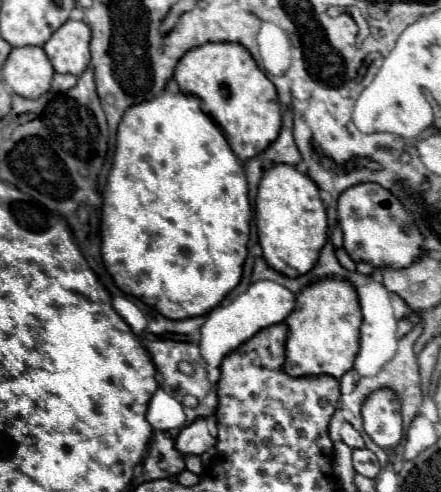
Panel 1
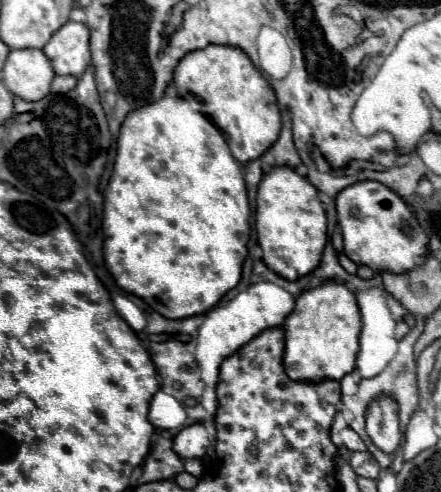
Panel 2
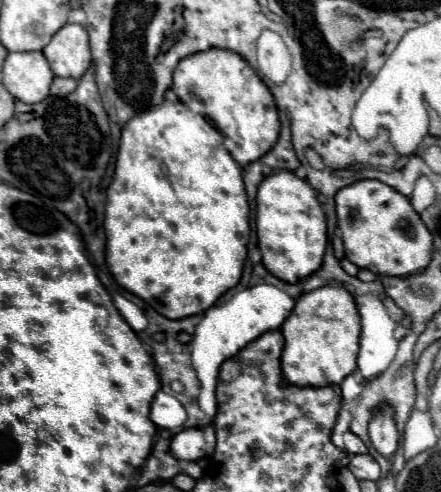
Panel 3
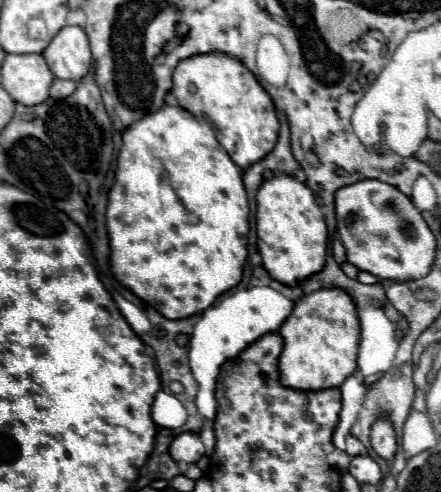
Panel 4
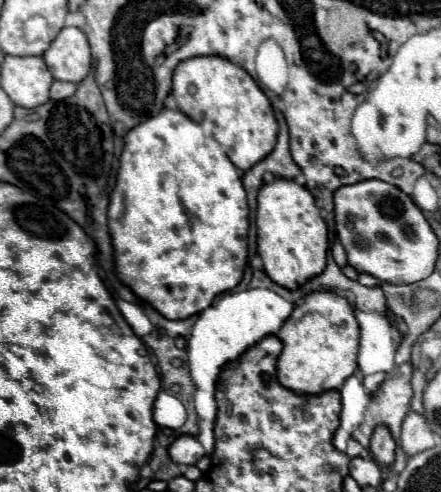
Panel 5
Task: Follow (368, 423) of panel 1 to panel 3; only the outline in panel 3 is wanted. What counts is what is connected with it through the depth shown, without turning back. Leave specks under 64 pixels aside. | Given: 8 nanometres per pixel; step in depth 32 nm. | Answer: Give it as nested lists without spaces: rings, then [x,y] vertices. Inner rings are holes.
[[[382,408],[376,412],[376,416],[372,418],[372,422],[368,426],[368,432],[370,432],[372,446],[384,458],[392,458],[392,454],[398,448],[398,430],[396,430],[390,408]]]

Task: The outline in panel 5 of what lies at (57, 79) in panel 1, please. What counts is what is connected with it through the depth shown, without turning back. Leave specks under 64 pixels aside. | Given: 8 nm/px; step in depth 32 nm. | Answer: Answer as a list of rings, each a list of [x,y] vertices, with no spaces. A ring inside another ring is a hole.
[[[54,82],[52,88],[50,88],[50,98],[60,102],[60,100],[70,98],[74,92],[76,92],[76,84],[72,84],[72,82]]]

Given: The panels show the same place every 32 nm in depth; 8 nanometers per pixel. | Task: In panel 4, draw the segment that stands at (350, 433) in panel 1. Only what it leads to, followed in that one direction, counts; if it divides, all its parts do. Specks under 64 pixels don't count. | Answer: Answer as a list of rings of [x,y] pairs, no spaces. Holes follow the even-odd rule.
[[[348,436],[348,438],[346,438],[346,452],[348,452],[350,456],[366,456],[366,454],[368,454],[368,450],[362,446],[362,442],[356,440],[354,436]]]

